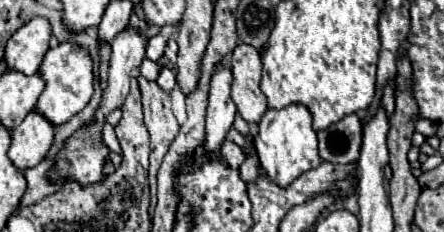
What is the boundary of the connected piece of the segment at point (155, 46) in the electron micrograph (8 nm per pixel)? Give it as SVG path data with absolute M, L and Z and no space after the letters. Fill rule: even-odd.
M167 24L167 26L163 26L161 32L159 32L157 36L149 38L149 42L147 42L147 54L145 54L149 60L159 62L159 60L163 58L167 40L171 38L171 32L177 32L177 26L175 26L175 24Z

